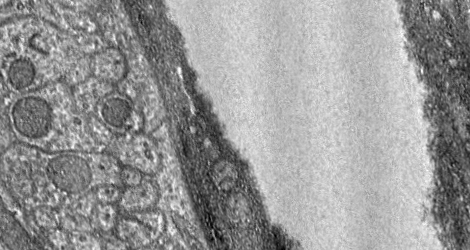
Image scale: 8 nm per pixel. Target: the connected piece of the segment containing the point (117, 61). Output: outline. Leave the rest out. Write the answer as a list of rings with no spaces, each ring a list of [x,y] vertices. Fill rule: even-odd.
[[[108,47],[92,55],[91,59],[92,76],[100,80],[116,84],[126,74],[125,57],[117,48]]]

